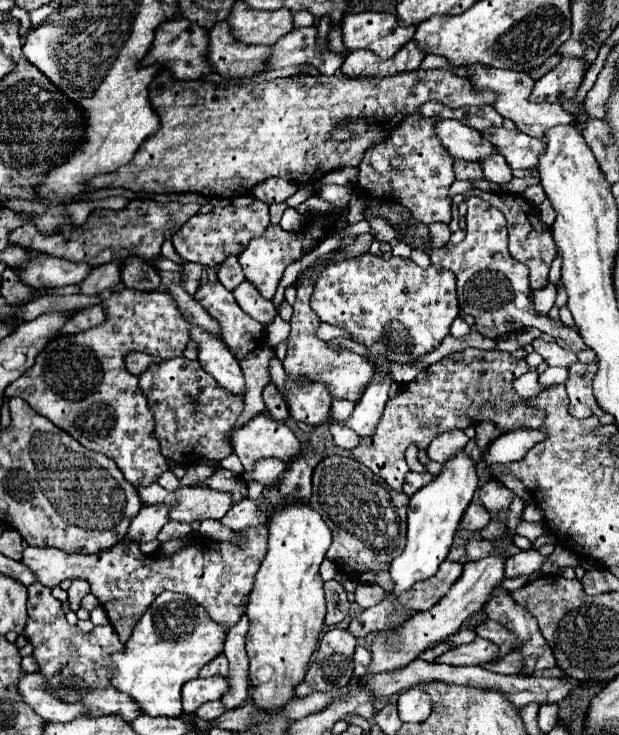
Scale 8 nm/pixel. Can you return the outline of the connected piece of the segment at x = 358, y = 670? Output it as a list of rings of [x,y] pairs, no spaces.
[[[357,647],[355,649],[355,655],[353,655],[353,661],[355,661],[355,675],[365,675],[369,663],[371,663],[371,653],[369,649],[365,647]]]

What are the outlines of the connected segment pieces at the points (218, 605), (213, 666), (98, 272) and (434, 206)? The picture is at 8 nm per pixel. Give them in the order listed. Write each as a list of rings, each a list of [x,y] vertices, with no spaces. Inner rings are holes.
[[[265,525],[243,529],[241,533],[247,537],[245,547],[201,539],[201,543],[191,543],[179,549],[173,557],[165,559],[159,555],[143,555],[139,551],[139,543],[117,543],[115,547],[95,555],[69,555],[53,547],[25,547],[21,563],[29,567],[37,581],[47,587],[55,587],[65,579],[85,577],[91,583],[91,593],[99,599],[121,643],[131,637],[135,623],[147,611],[151,601],[155,601],[155,597],[165,589],[181,591],[193,597],[205,607],[207,615],[215,623],[229,631],[243,613],[243,601],[249,595],[255,573],[267,553]]]
[[[221,653],[221,655],[217,655],[213,661],[209,661],[209,663],[201,669],[201,677],[211,677],[211,675],[215,675],[215,673],[227,675],[227,667],[229,667],[229,661],[227,661],[227,657]]]
[[[107,263],[99,269],[91,269],[91,273],[79,283],[81,295],[101,295],[105,289],[113,289],[119,283],[119,263]]]
[[[439,101],[423,103],[411,116],[406,117],[392,129],[391,135],[367,149],[361,167],[359,167],[359,181],[357,191],[361,187],[365,197],[379,197],[381,201],[393,201],[405,205],[415,219],[425,225],[435,221],[449,223],[451,221],[451,199],[447,197],[447,189],[455,181],[453,175],[454,158],[441,145],[435,133],[431,133],[431,125],[439,119],[457,119],[475,129],[487,127],[501,127],[503,117],[491,109],[491,105],[481,107],[465,107],[465,109],[449,109]],[[463,115],[463,117],[461,117]],[[393,155],[403,155],[403,163],[399,167],[391,167],[389,161]]]

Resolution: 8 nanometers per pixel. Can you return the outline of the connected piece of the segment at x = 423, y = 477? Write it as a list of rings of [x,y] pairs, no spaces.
[[[409,473],[407,481],[403,485],[403,493],[413,497],[421,487],[429,485],[433,479],[435,479],[435,475],[431,475],[431,473]]]

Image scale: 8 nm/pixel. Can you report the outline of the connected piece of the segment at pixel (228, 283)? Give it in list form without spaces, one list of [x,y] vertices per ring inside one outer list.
[[[227,257],[227,259],[219,265],[219,269],[217,269],[217,277],[219,277],[219,281],[223,283],[223,287],[227,287],[229,291],[233,291],[235,285],[245,279],[245,273],[243,273],[237,257]]]

